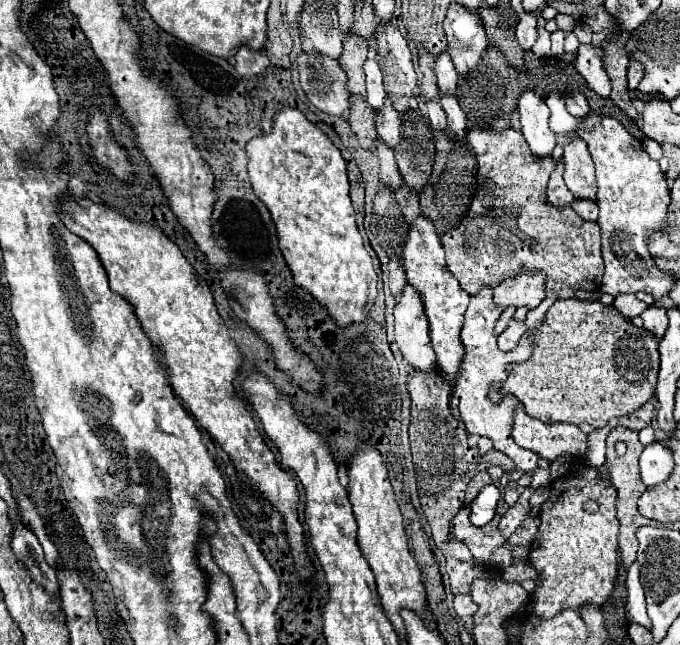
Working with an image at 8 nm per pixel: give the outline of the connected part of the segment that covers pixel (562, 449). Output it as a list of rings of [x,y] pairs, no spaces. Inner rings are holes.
[[[522,405],[514,409],[512,437],[520,447],[536,451],[538,457],[546,457],[548,463],[554,463],[566,455],[586,453],[586,435],[576,425],[550,425],[536,421],[524,413]]]

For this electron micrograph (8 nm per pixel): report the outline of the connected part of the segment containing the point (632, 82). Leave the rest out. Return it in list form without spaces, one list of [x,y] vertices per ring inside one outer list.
[[[630,61],[630,67],[628,67],[628,89],[636,89],[640,79],[642,79],[642,65],[638,61]]]

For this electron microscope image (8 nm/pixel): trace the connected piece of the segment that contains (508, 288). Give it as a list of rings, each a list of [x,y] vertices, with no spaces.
[[[520,271],[494,289],[494,301],[502,307],[538,307],[544,297],[546,285],[542,271]]]

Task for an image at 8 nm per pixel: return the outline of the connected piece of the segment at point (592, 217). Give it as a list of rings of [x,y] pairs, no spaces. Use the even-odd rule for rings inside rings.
[[[574,199],[574,203],[570,207],[582,219],[586,219],[586,221],[596,221],[598,219],[598,205],[596,205],[596,201],[590,201],[590,199]]]

